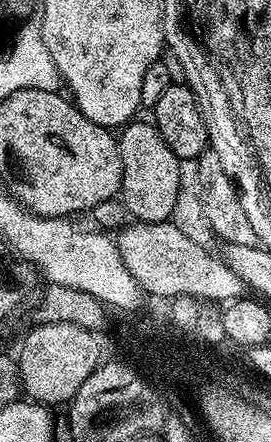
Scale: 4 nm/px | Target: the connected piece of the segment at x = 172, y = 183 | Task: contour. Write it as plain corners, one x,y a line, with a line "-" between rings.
133,120
119,131
122,180
119,199
137,222
167,222
179,198
179,164
181,159
170,152
151,121

